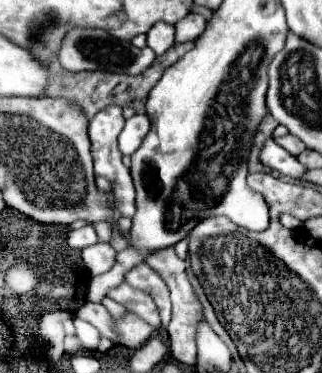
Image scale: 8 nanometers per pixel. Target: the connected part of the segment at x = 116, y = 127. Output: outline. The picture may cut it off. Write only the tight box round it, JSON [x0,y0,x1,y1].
[89,105,135,217]

